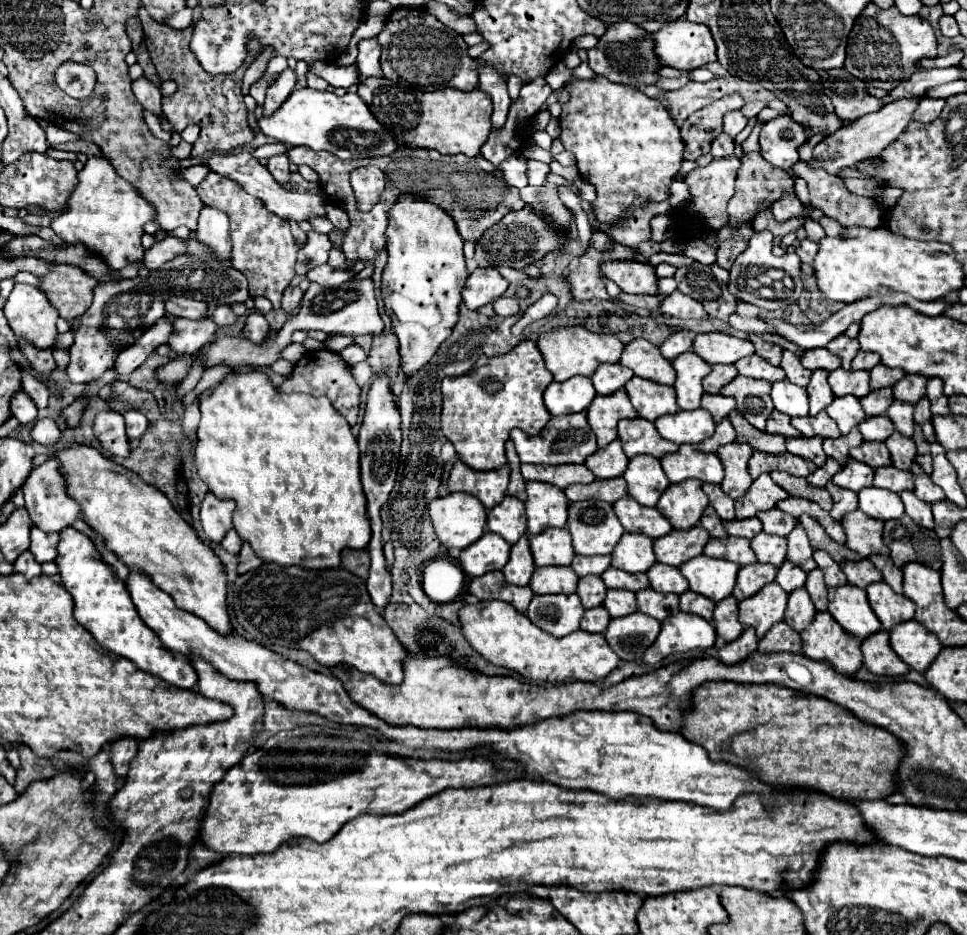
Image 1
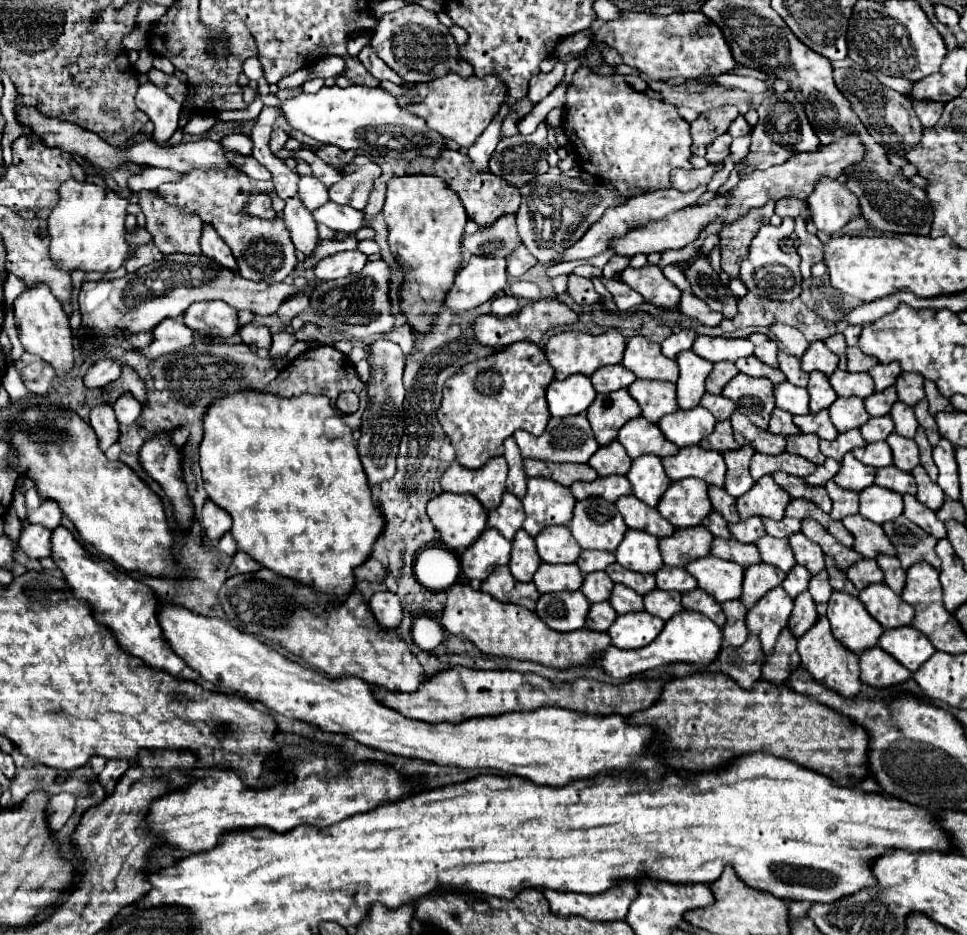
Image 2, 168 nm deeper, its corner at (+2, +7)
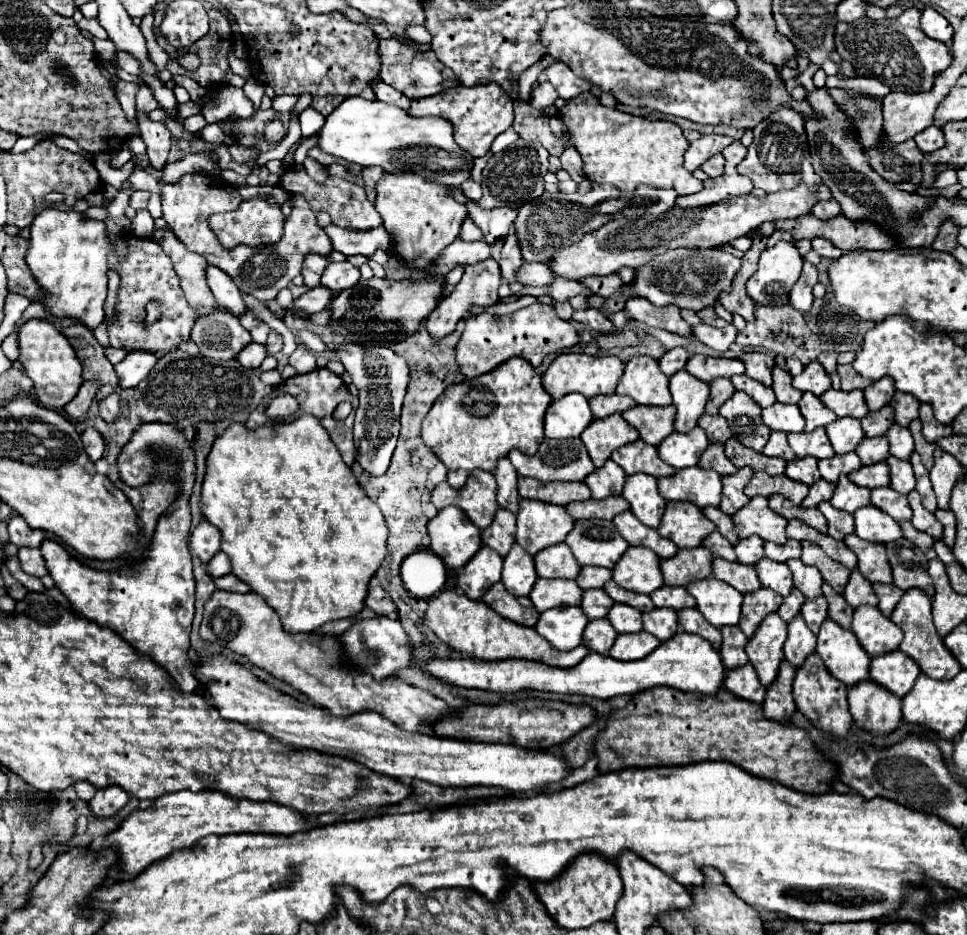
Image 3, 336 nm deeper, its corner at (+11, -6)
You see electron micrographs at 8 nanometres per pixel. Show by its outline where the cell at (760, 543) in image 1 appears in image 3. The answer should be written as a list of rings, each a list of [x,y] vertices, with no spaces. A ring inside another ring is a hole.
[[[762,559],[756,563],[756,573],[760,577],[762,587],[768,587],[776,593],[790,595],[792,591],[792,575],[790,569],[786,567],[786,563],[774,563],[772,559]]]

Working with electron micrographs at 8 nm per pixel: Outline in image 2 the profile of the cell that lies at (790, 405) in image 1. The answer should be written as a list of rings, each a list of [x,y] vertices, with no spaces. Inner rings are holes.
[[[781,382],[775,386],[775,402],[777,408],[789,412],[789,414],[807,414],[809,412],[809,394],[805,388],[793,386],[791,382]]]

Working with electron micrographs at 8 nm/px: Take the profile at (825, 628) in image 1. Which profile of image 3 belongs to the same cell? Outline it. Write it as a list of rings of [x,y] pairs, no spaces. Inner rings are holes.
[[[812,653],[804,665],[796,671],[796,679],[794,679],[794,701],[796,701],[796,709],[814,723],[814,727],[822,729],[824,733],[832,733],[834,737],[846,737],[850,727],[852,727],[852,715],[848,711],[848,687],[844,683],[840,683],[838,679],[830,677],[828,669],[824,667],[822,659]]]

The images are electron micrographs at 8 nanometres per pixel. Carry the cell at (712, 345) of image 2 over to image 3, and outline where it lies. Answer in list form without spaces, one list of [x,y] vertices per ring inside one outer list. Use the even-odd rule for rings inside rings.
[[[692,355],[686,363],[686,371],[700,381],[712,383],[718,377],[732,377],[744,373],[744,363],[738,359],[722,359],[722,357],[704,357]]]

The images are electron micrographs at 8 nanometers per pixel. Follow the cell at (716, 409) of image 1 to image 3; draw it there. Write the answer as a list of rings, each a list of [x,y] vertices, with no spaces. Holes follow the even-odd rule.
[[[702,415],[698,419],[698,425],[706,431],[710,443],[726,443],[732,437],[732,431],[722,415]]]

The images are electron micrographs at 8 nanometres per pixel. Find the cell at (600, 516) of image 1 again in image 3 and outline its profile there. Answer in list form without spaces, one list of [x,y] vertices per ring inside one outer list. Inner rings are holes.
[[[582,519],[566,537],[566,545],[572,549],[580,565],[598,565],[612,569],[624,551],[630,547],[612,521]]]

